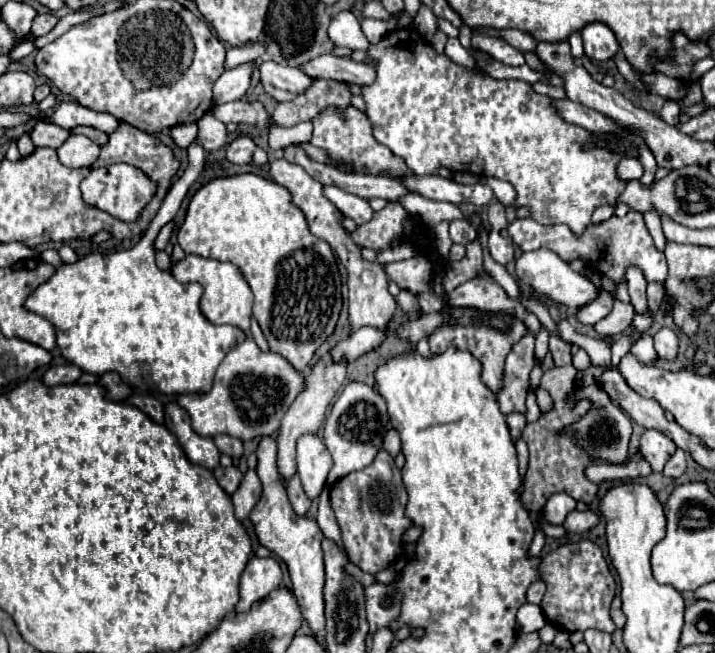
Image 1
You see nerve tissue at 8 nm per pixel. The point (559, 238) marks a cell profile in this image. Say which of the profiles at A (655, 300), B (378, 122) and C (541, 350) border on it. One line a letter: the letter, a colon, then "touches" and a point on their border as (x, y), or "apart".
A: touches (657, 282)
B: touches (561, 223)
C: apart

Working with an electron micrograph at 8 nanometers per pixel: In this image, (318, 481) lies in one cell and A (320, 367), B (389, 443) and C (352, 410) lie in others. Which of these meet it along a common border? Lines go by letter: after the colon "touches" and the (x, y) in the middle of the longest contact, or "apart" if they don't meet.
A: touches (296, 445)
B: apart
C: touches (330, 456)

